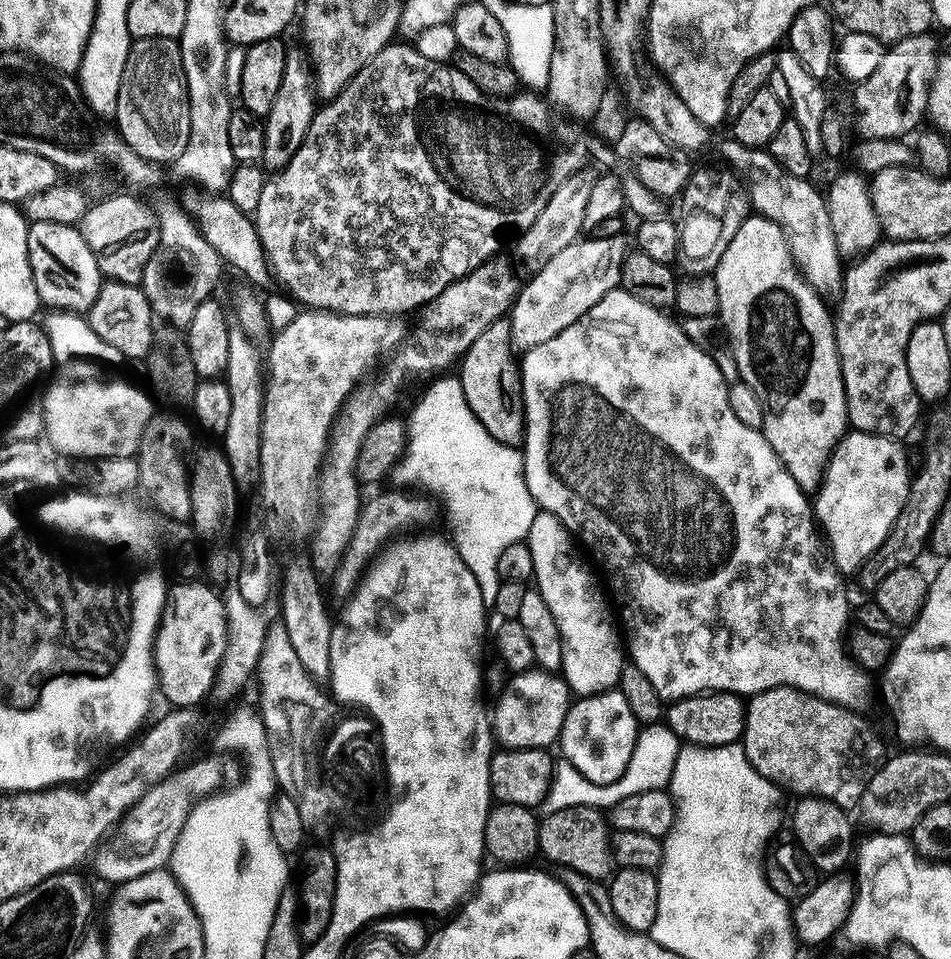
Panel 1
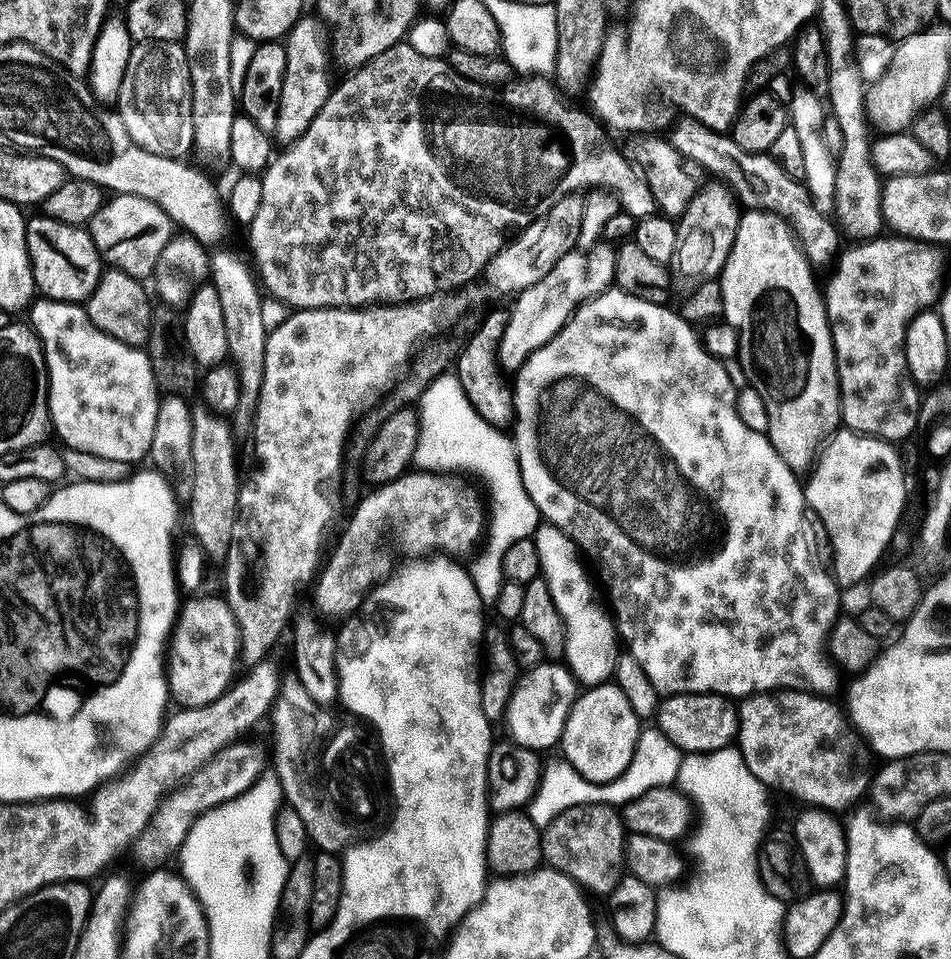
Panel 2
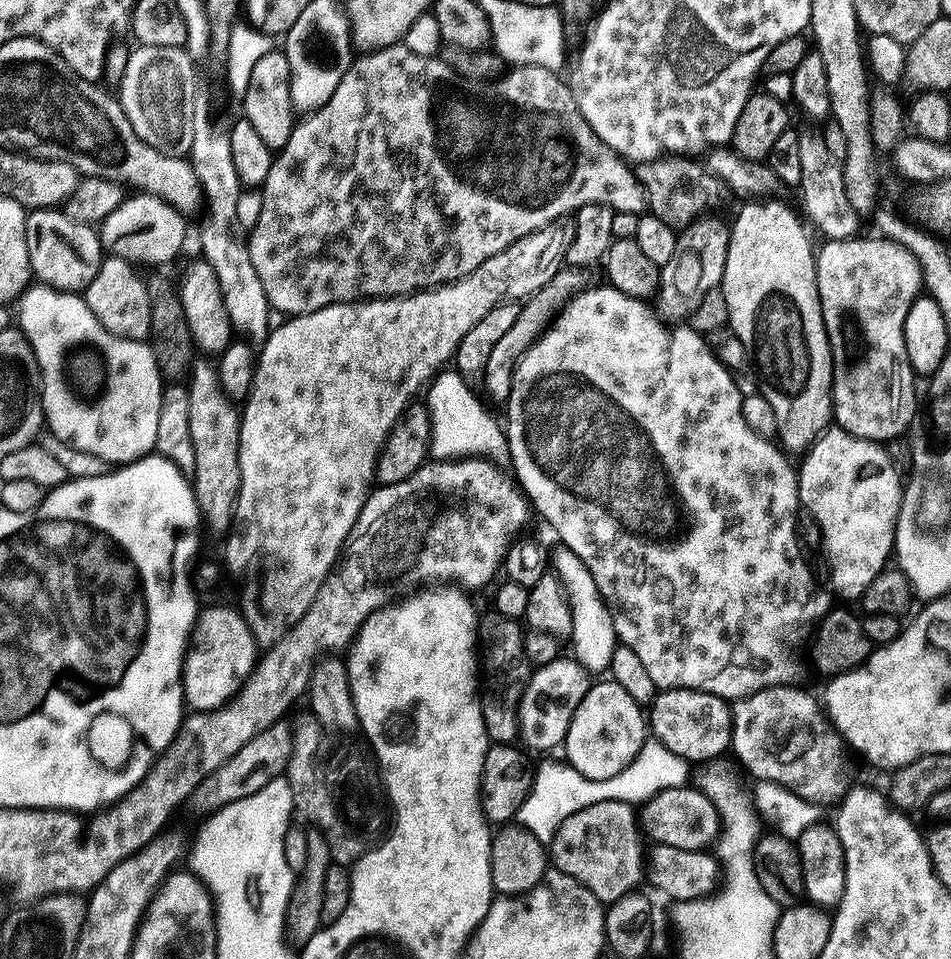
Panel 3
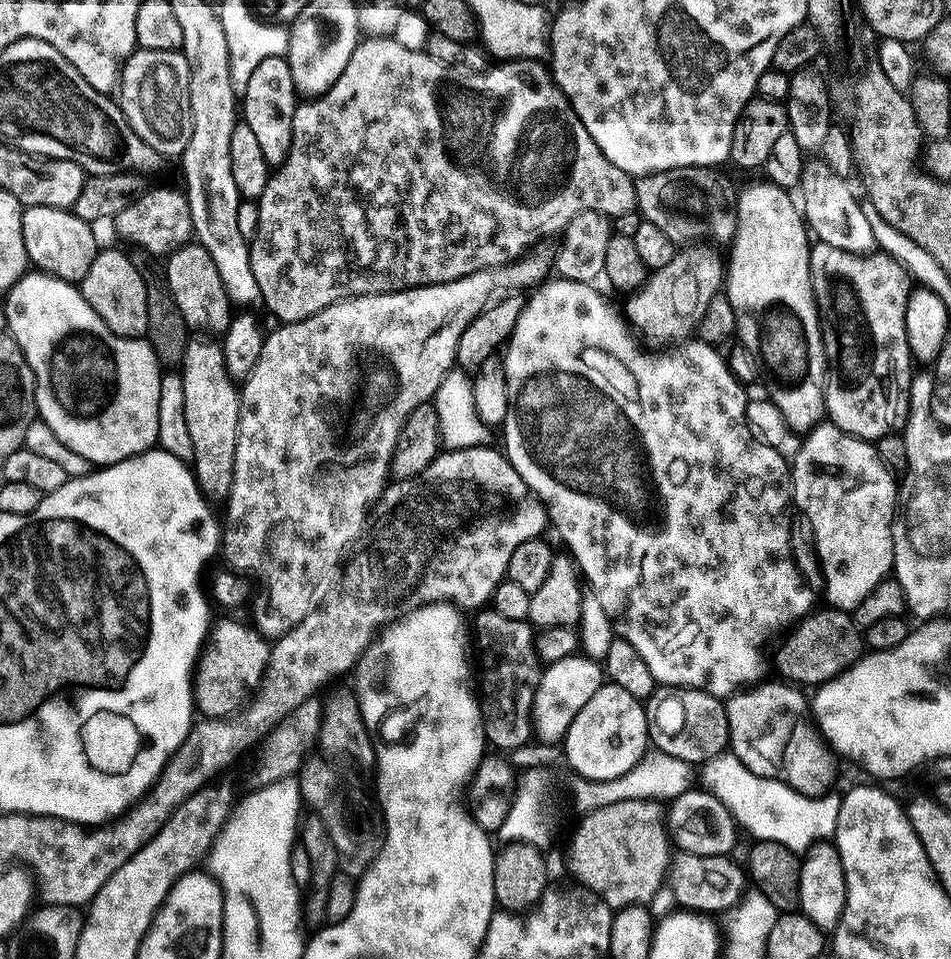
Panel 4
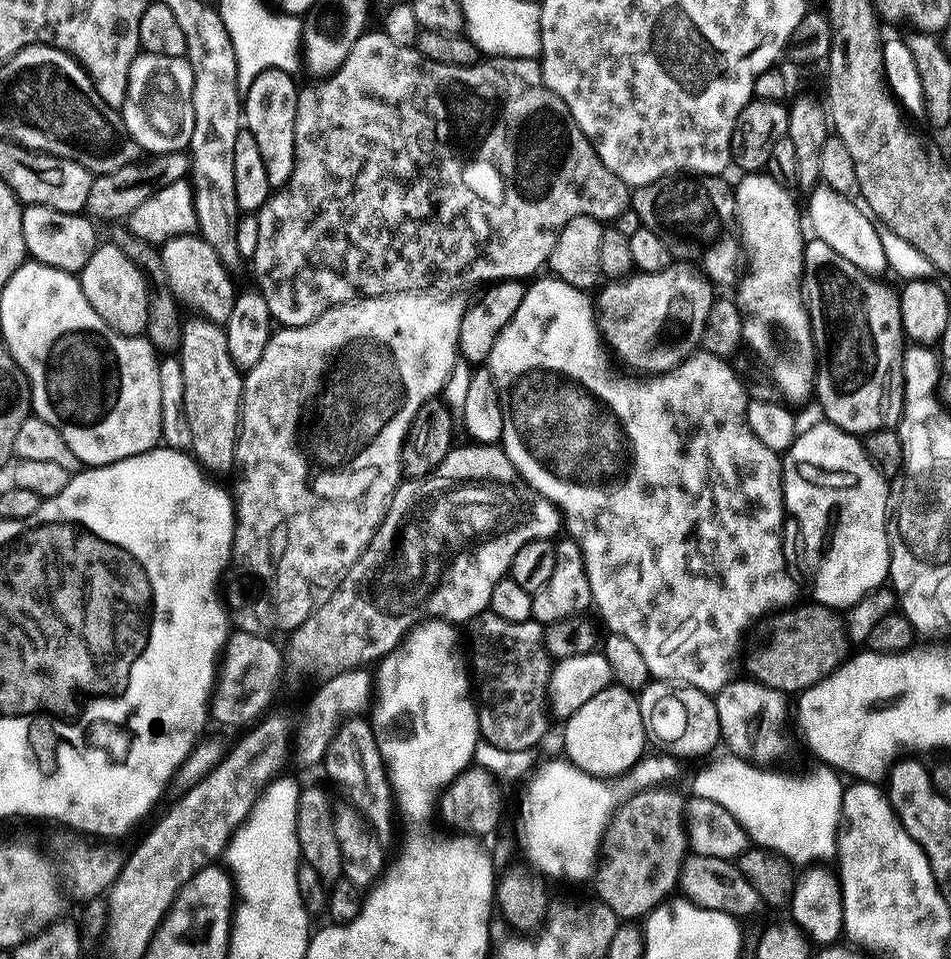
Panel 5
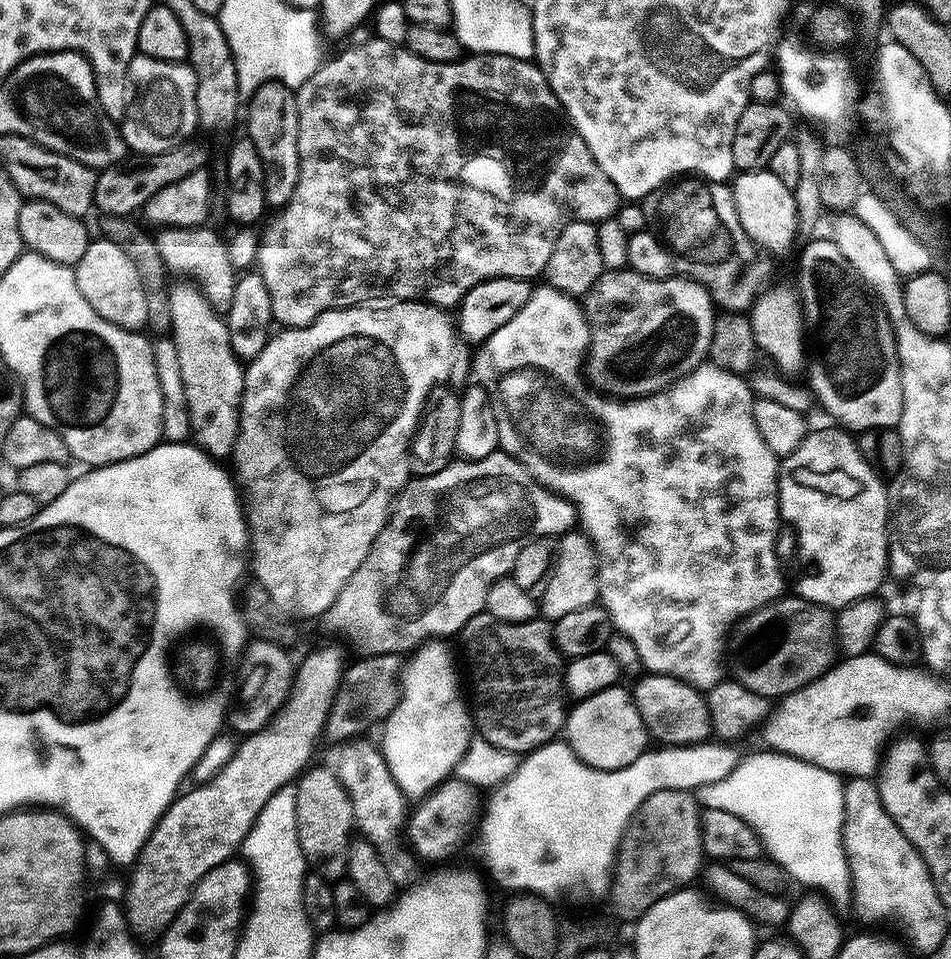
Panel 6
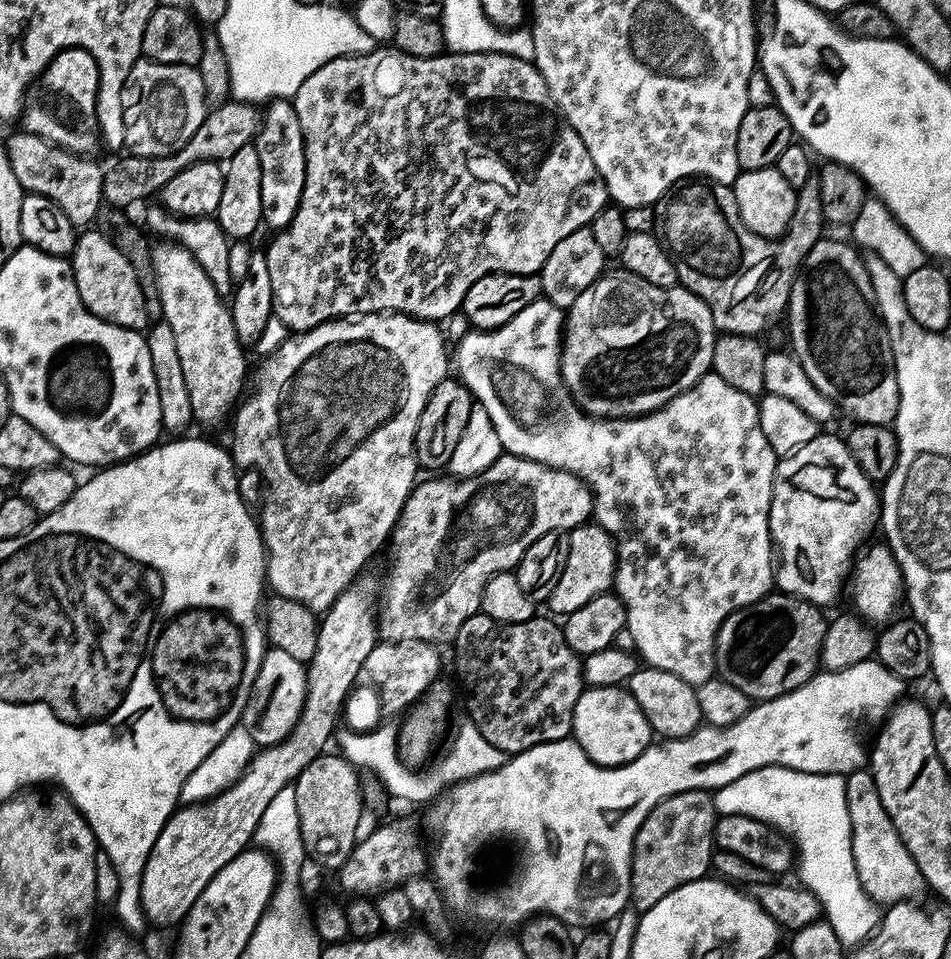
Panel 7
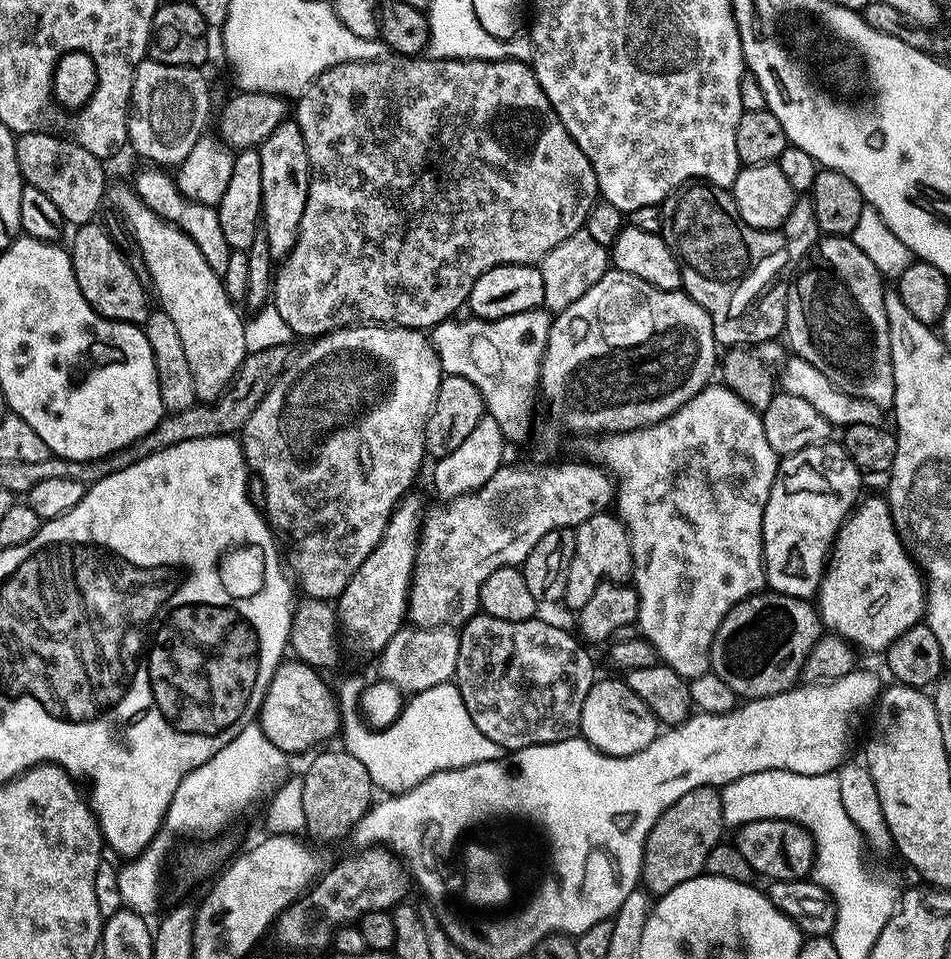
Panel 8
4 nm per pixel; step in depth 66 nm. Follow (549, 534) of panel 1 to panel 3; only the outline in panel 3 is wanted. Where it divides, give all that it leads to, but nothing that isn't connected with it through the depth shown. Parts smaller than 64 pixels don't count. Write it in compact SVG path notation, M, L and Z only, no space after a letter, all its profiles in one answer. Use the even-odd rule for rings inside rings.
M560 546L557 549L556 553L554 551L551 553L550 560L556 574L564 581L565 591L572 607L571 655L583 668L587 668L589 673L596 674L600 671L603 673L610 666L610 658L618 643L612 625L612 613L600 596L600 587L594 582L590 570L586 570L582 558L578 558L578 554L574 554L569 548Z

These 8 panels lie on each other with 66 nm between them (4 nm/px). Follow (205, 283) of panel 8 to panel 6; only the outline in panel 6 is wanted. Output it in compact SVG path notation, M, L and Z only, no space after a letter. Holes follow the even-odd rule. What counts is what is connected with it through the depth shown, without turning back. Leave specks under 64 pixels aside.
M192 282L173 283L168 288L168 310L172 319L170 339L178 346L178 362L182 366L182 386L186 386L186 402L190 414L191 439L196 447L213 458L231 457L240 429L240 395L244 392L245 365L230 346L225 317L215 312L203 291Z

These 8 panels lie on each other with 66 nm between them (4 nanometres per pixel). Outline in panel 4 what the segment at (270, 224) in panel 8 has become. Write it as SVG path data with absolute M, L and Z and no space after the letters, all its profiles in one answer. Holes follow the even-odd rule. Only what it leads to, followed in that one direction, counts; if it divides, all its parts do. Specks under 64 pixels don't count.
M264 56L258 59L258 67L254 74L250 74L242 84L242 122L254 130L258 142L262 145L262 158L266 158L269 169L276 170L284 163L290 150L292 141L292 119L296 113L298 93L294 86L294 78L290 74L290 66L287 59L281 56Z

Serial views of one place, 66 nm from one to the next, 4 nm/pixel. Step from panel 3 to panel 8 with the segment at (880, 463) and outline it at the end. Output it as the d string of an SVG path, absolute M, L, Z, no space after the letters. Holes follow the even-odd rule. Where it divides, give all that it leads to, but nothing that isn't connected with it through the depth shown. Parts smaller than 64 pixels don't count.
M832 443L815 444L779 461L774 486L770 486L770 498L762 514L764 578L771 591L801 598L815 597L836 535L861 497L862 473L854 466L854 462L850 462L843 443Z

